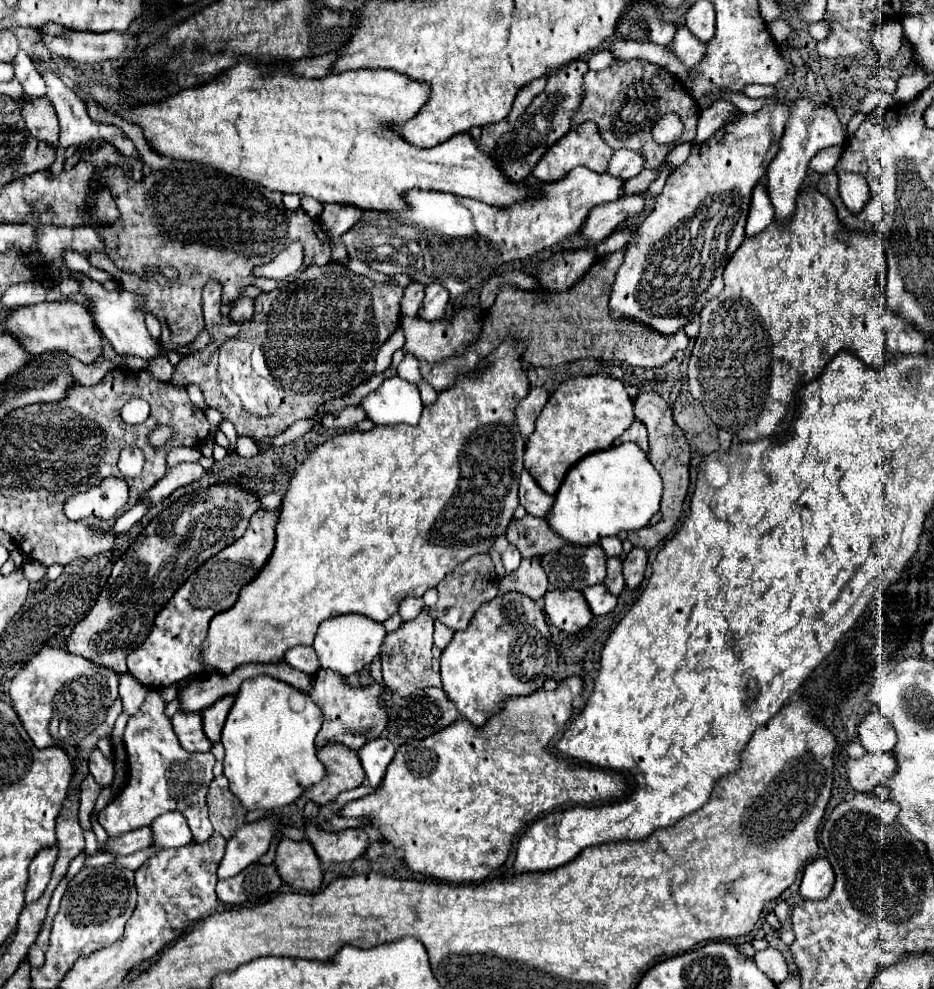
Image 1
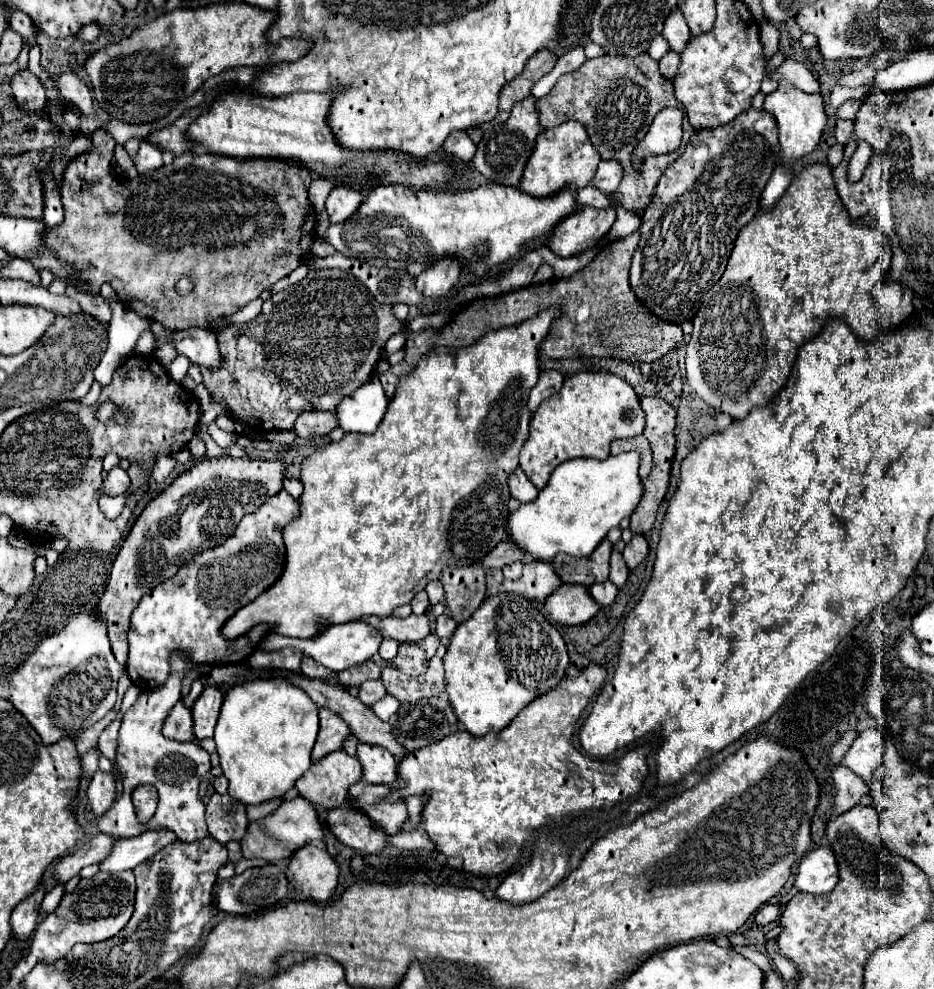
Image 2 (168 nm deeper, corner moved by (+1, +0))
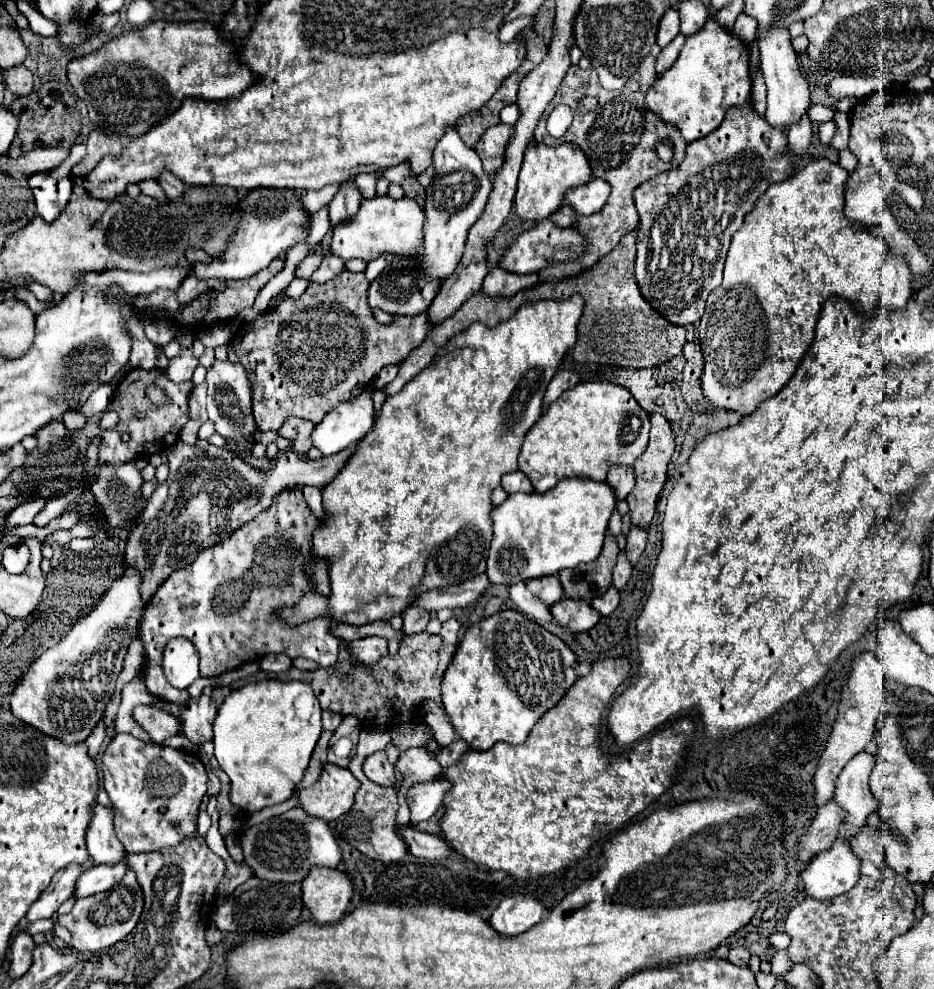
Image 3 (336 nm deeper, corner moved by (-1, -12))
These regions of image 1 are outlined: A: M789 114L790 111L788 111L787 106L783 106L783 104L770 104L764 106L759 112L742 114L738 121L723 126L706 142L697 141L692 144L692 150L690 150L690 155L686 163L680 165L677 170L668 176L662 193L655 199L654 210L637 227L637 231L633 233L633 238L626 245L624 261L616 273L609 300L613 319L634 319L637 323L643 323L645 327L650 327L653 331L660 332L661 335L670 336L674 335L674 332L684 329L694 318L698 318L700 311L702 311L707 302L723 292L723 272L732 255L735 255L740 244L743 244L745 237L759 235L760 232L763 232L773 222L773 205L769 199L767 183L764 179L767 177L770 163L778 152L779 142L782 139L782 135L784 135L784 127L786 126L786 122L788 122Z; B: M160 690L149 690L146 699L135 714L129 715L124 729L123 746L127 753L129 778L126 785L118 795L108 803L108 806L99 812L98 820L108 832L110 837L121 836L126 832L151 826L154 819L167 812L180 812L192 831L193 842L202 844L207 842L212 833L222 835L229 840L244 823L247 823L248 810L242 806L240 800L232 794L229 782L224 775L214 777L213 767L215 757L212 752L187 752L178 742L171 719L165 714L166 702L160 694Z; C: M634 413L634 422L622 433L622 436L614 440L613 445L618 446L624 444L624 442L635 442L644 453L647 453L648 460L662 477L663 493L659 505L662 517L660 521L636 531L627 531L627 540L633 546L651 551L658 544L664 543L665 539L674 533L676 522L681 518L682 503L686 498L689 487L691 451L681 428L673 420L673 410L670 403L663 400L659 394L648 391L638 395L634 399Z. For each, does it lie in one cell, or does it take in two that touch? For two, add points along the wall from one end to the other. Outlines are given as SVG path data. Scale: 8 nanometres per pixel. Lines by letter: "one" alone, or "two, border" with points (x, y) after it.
A: two, border (763, 180), (753, 188), (751, 193), (744, 225), (745, 236)
B: two, border (214, 777), (208, 786), (205, 796), (208, 819), (214, 831)
C: two, border (635, 419), (639, 419), (646, 428), (648, 452)

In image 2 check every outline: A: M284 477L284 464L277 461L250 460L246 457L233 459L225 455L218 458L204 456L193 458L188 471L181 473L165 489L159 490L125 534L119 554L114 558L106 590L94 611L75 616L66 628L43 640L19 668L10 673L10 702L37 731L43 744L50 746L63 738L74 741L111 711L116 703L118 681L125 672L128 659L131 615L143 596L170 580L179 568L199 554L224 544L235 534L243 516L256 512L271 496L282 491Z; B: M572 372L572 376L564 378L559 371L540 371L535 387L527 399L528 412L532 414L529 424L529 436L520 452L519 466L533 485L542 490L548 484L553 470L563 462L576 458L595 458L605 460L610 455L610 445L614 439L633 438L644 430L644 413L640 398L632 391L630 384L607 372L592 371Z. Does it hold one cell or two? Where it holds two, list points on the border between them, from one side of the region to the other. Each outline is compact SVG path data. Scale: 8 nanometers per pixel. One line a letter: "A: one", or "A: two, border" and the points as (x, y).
A: two, border (94, 611), (93, 613), (105, 626), (110, 650), (114, 658), (124, 666)
B: two, border (565, 378), (558, 391), (547, 397), (532, 415)

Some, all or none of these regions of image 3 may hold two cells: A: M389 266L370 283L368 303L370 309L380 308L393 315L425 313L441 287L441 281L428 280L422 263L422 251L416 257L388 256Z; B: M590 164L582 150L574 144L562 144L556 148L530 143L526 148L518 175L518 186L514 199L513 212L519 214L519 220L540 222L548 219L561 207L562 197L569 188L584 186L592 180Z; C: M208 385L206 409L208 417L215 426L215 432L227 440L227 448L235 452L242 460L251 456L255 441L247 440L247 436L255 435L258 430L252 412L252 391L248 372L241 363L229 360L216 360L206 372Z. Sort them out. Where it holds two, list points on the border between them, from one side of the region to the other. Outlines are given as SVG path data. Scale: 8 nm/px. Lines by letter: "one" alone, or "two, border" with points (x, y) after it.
A: one
B: one
C: one

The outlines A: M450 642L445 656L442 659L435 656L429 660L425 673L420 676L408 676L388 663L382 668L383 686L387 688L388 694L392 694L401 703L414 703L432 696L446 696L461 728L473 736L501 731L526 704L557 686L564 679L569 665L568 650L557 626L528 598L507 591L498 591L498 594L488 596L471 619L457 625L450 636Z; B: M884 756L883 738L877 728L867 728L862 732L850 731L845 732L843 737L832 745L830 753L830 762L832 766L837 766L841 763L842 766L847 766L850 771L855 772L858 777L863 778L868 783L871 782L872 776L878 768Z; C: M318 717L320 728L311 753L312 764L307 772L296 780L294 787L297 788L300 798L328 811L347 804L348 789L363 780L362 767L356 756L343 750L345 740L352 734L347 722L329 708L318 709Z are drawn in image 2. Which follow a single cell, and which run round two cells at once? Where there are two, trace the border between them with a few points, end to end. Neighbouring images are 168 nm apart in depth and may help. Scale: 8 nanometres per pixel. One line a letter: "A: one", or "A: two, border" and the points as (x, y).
A: two, border (442, 659), (443, 677), (445, 695)
B: two, border (858, 733), (848, 748), (840, 762)
C: two, border (342, 750), (331, 751), (312, 761)

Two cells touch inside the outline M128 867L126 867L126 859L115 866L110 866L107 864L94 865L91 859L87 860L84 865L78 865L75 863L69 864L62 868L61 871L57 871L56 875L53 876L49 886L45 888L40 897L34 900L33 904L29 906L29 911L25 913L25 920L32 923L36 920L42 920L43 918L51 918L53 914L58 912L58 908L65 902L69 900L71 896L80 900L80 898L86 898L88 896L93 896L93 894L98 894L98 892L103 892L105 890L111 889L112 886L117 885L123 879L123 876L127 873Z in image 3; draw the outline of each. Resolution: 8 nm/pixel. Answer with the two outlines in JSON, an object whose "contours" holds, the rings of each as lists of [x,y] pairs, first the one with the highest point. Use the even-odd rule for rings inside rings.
{"contours":[[[[90,859],[84,865],[72,863],[62,868],[61,871],[57,871],[49,886],[29,906],[29,911],[24,916],[25,920],[32,923],[43,918],[50,919],[53,914],[58,912],[57,910],[63,902],[71,898],[75,882],[80,874],[91,866],[94,866],[94,863]]],[[[126,859],[115,866],[107,864],[94,865],[91,868],[84,870],[77,878],[72,896],[80,900],[111,889],[112,886],[117,885],[127,873]]]]}

